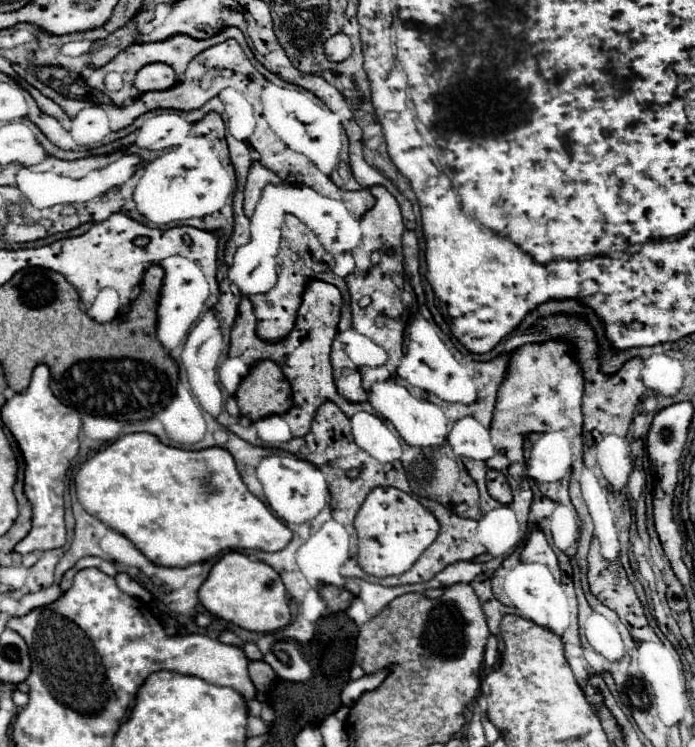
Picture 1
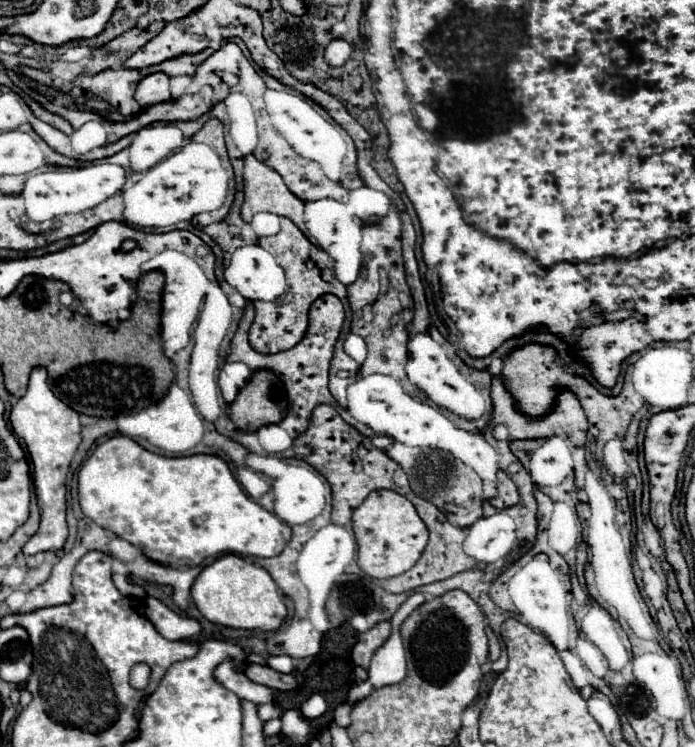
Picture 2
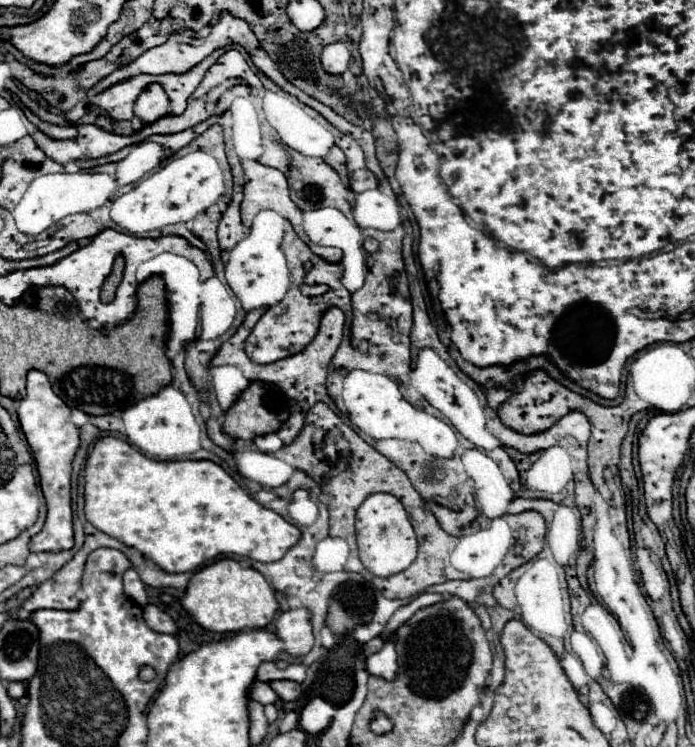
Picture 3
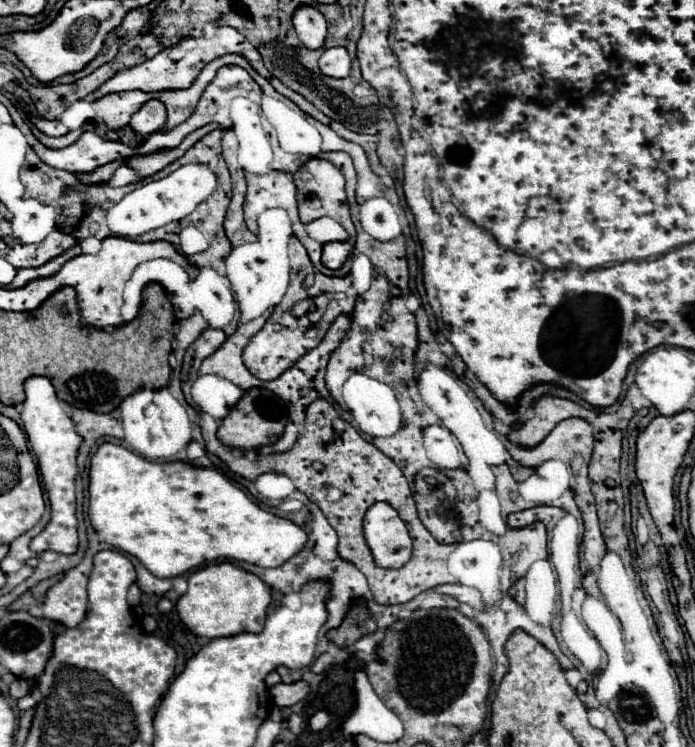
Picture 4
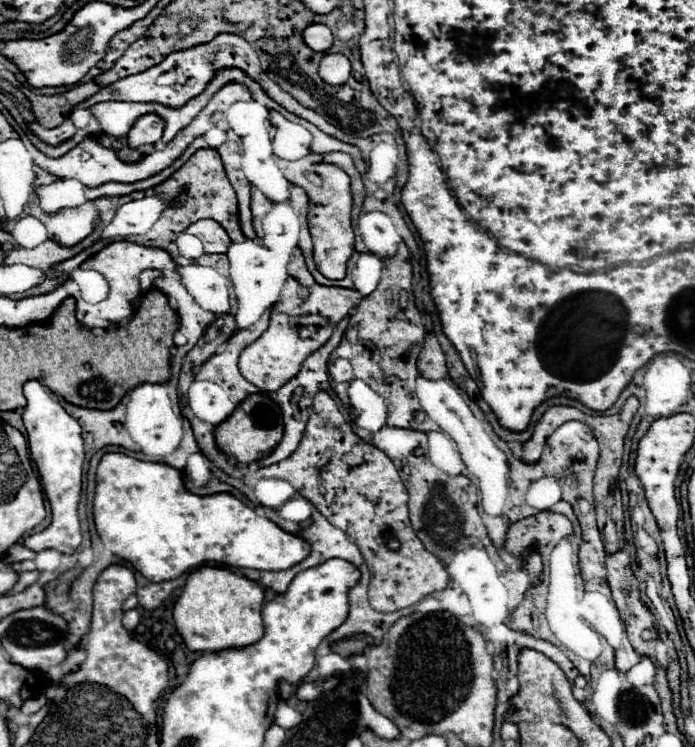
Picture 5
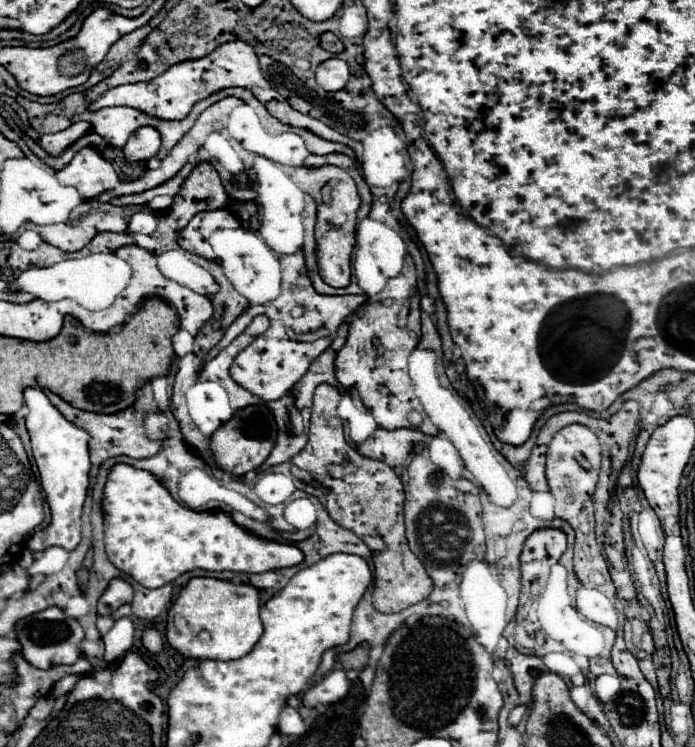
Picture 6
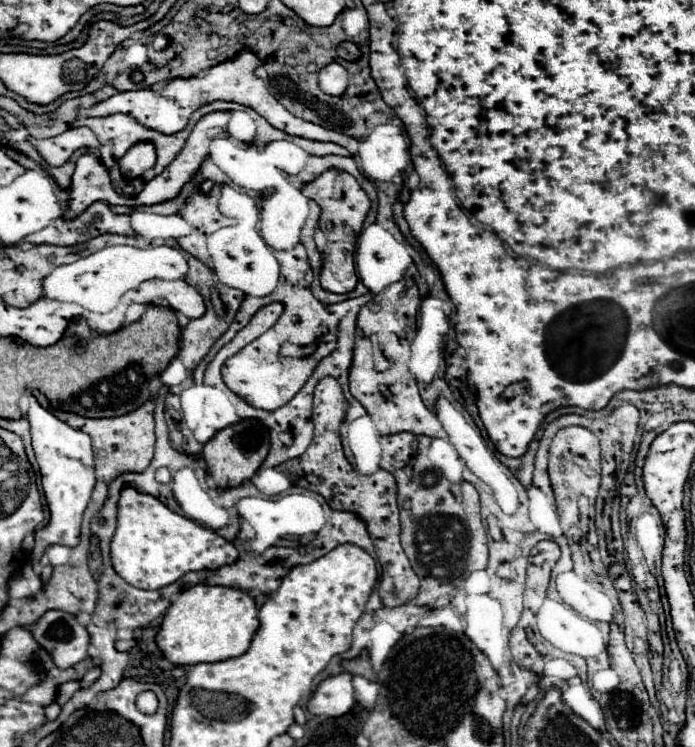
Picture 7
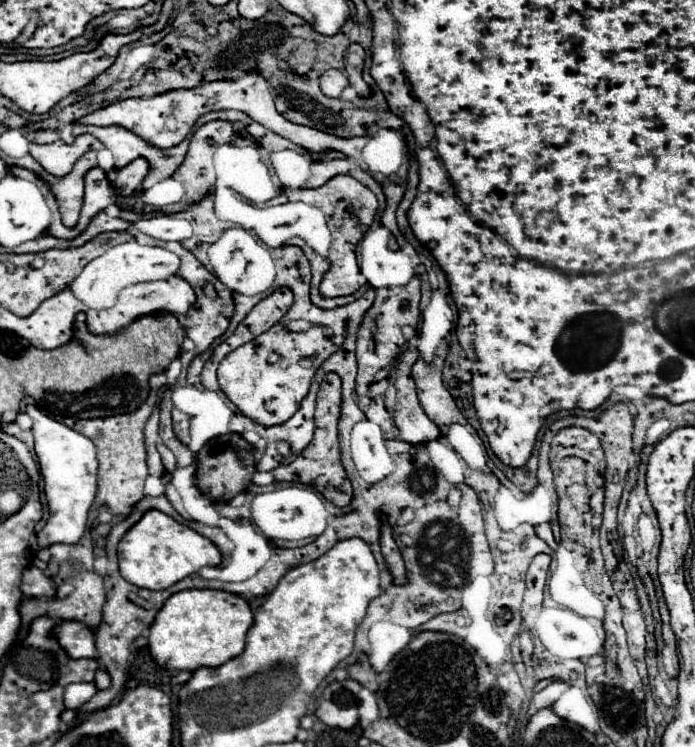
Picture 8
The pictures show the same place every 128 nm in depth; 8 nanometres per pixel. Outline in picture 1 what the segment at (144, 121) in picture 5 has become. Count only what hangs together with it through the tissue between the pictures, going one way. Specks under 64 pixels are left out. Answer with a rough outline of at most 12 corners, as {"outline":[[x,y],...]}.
{"outline":[[146,64],[134,82],[140,92],[176,84],[168,64]]}

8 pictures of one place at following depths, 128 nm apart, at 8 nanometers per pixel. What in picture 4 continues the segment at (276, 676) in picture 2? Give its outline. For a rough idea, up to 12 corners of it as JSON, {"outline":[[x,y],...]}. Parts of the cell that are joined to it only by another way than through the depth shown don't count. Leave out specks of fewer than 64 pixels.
{"outline":[[304,680],[276,684],[270,696],[276,706],[286,708],[308,694]]}

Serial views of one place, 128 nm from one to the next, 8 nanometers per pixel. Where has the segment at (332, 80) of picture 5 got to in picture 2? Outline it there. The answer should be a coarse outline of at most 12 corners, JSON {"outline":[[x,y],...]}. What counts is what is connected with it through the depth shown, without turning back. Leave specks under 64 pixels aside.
{"outline":[[336,38],[326,46],[330,66],[342,66],[352,54],[346,40]]}

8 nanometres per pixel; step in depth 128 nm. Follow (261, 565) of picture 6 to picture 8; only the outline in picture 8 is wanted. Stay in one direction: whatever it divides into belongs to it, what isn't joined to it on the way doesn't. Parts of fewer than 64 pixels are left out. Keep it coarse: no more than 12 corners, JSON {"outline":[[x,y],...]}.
{"outline":[[160,510],[118,542],[124,580],[166,590],[222,562],[218,546]]}

